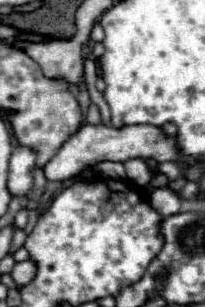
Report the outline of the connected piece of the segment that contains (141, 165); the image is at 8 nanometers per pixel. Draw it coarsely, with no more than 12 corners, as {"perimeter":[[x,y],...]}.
{"perimeter":[[145,159],[125,161],[127,177],[139,187],[157,173]]}

